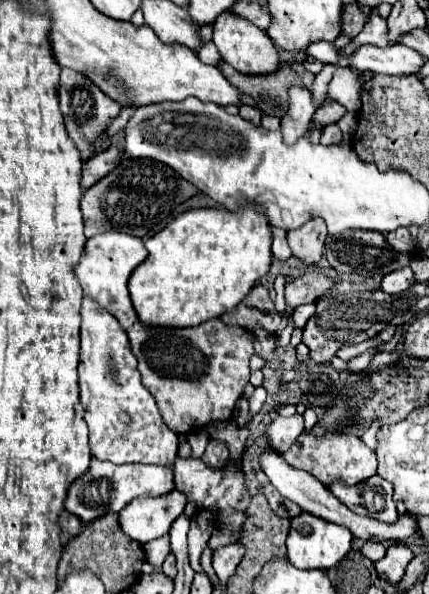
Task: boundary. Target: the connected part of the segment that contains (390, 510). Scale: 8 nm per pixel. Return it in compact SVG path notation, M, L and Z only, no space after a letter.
M371 476L357 486L337 482L329 488L355 514L377 518L383 522L393 522L399 516L393 502L393 484L381 476Z

